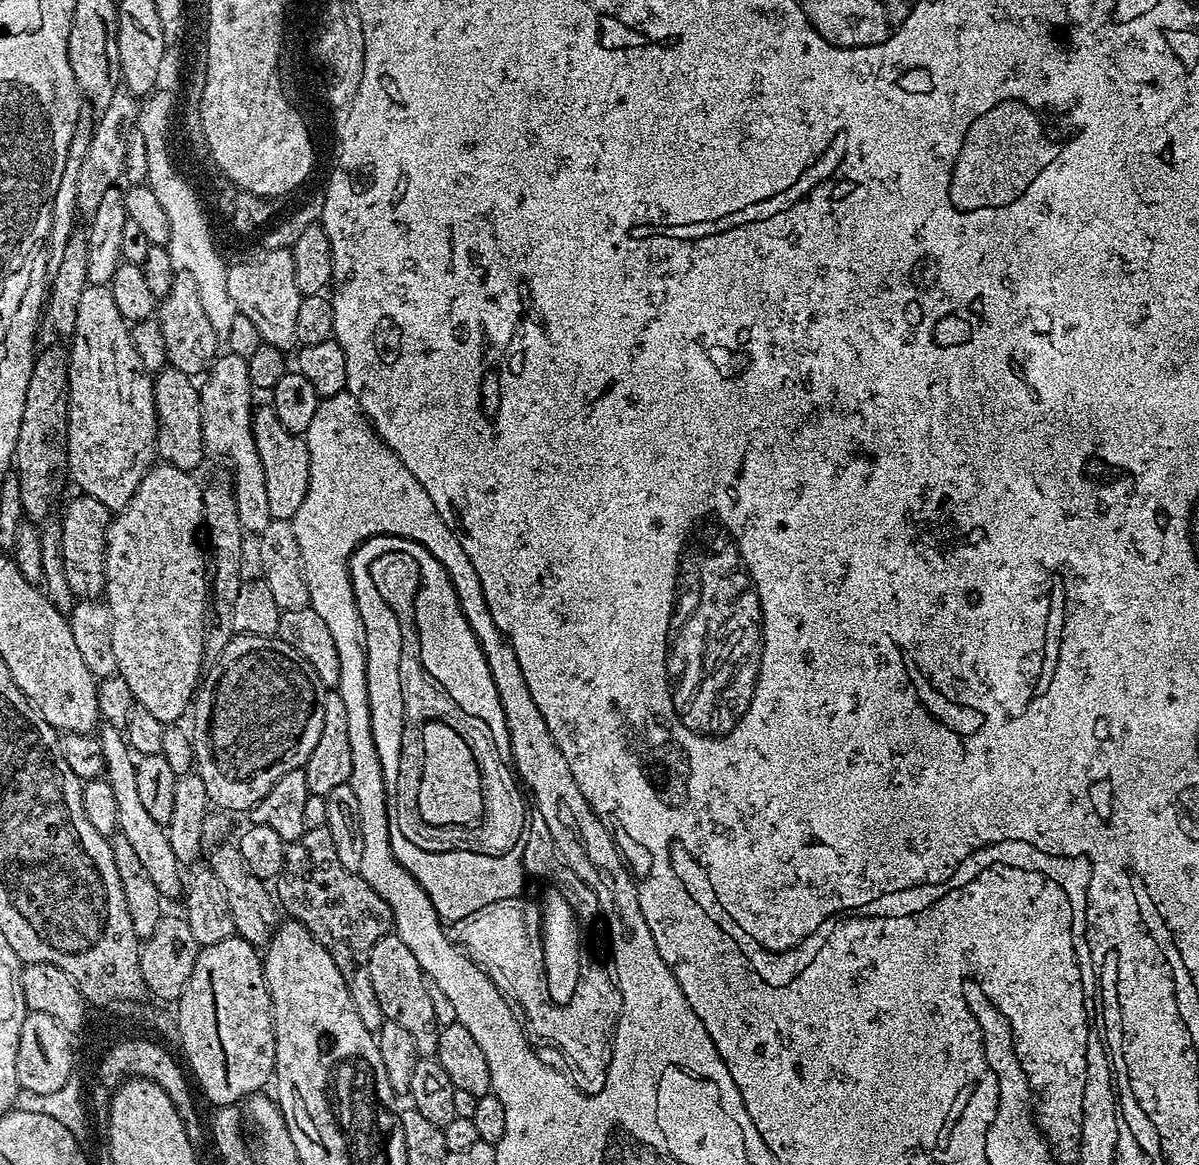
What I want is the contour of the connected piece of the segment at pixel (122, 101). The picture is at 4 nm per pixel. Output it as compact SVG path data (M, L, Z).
M117 94L110 106L106 106L99 113L100 120L98 116L90 138L90 150L86 150L86 162L82 162L82 170L78 174L76 211L81 217L91 218L94 210L98 210L98 205L102 202L102 194L117 187L118 181L123 177L126 146L130 135L129 129L127 130L128 123L131 125L137 119L137 111L137 101L131 95Z

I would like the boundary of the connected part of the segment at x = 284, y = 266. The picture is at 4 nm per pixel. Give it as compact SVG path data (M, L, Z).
M287 248L276 249L263 251L261 255L252 260L238 262L236 264L233 263L227 272L227 289L230 293L231 300L235 302L237 311L246 314L246 318L249 318L250 322L254 322L256 325L261 341L274 346L276 349L282 349L288 352L298 342L298 311L303 300L294 275L292 251Z

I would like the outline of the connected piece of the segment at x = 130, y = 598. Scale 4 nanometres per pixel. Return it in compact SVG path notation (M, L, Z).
M157 463L149 468L142 478L138 490L130 498L125 508L119 509L109 519L108 530L105 536L105 584L103 595L112 612L112 637L114 638L114 658L118 675L126 678L130 685L133 701L139 707L150 710L154 718L158 718L166 726L179 721L180 715L188 708L192 695L196 692L196 683L200 680L200 667L206 664L204 659L204 630L206 627L206 613L210 608L210 572L206 567L206 552L202 547L202 525L204 523L204 494L201 481L195 480L192 472L183 472L175 468L173 464Z

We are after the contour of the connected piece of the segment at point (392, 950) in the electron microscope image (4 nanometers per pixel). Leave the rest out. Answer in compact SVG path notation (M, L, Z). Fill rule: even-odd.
M395 934L374 942L374 950L370 950L368 969L370 983L374 985L374 994L378 997L378 1006L382 1006L384 1019L398 1022L398 1026L410 1030L416 1051L421 1057L435 1057L440 1028L434 1018L434 1002L430 1002L429 981L418 966L418 958L414 958L413 952L406 947L406 942L402 942L402 938Z

